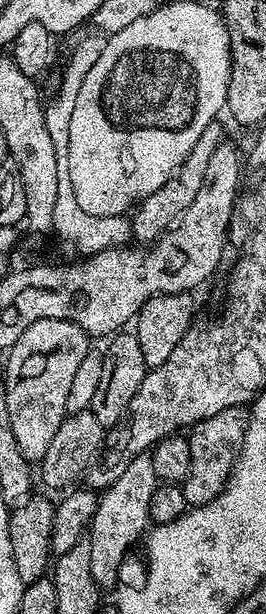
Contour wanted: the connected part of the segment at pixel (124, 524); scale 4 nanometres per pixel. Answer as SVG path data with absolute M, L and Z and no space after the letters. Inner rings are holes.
M144 455L133 459L133 463L129 463L127 470L117 478L117 483L99 493L97 511L93 515L85 540L89 543L93 579L99 584L100 590L111 591L120 584L119 568L122 567L127 552L138 541L140 544L141 538L148 532L151 521L149 499L153 499L156 487L157 478L153 463L150 456Z

